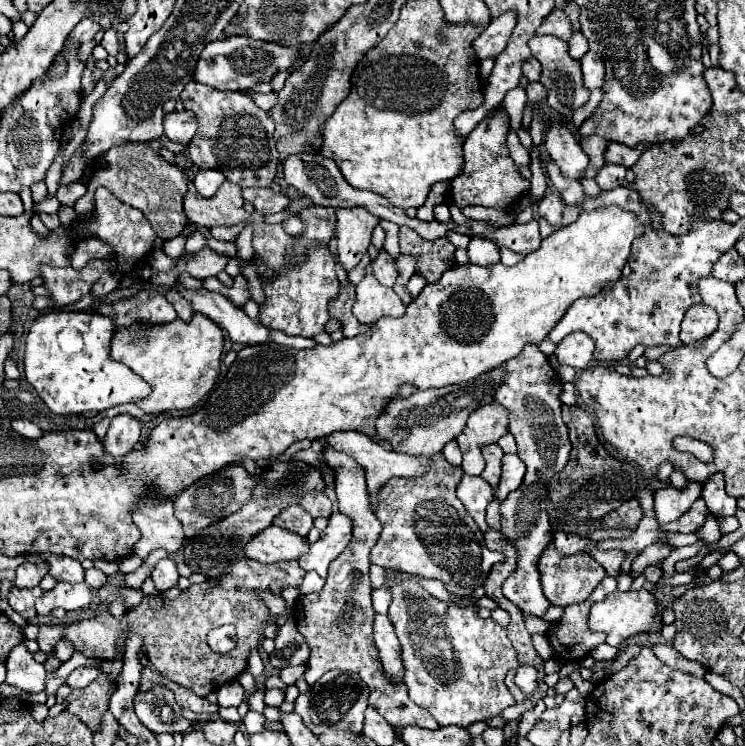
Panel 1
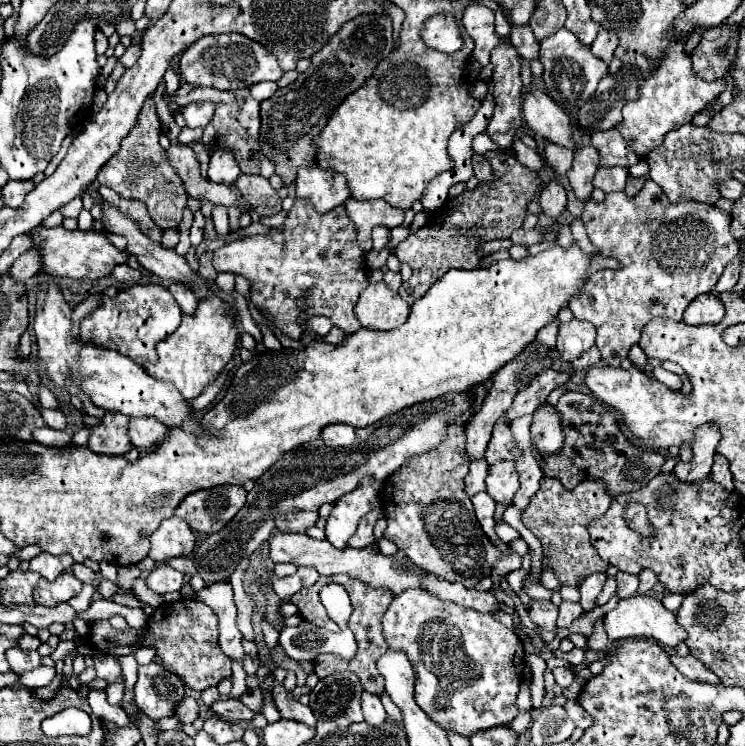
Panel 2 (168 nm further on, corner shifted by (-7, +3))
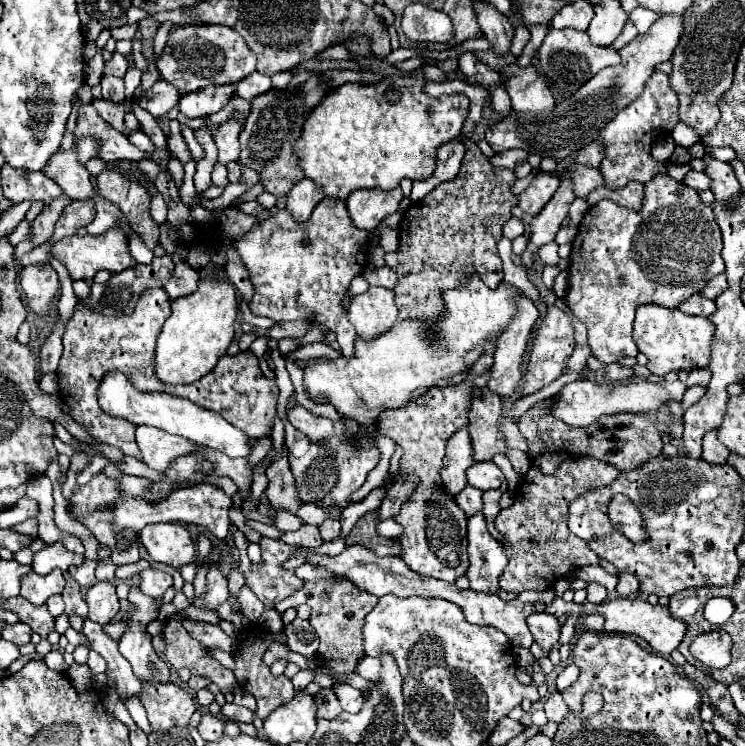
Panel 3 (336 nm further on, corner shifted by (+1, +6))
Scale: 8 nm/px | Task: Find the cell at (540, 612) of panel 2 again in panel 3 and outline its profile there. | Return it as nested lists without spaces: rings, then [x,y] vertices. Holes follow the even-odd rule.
[[[544,612],[528,616],[528,628],[534,636],[534,642],[542,648],[544,654],[548,654],[550,648],[560,640],[560,622],[552,614]]]

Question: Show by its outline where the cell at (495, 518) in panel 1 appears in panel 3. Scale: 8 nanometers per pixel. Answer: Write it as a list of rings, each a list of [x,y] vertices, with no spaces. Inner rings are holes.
[[[556,596],[552,603],[546,606],[546,612],[560,617],[562,614],[578,614],[580,616],[588,616],[591,614],[601,614],[606,616],[606,624],[604,624],[604,630],[606,632],[624,632],[624,634],[634,634],[634,636],[640,636],[644,638],[658,654],[670,654],[672,650],[676,650],[686,634],[686,624],[684,620],[676,620],[670,616],[668,608],[666,606],[652,606],[648,604],[646,600],[640,600],[640,598],[616,598],[612,602],[592,604],[587,602],[584,604],[576,604],[574,602],[565,602],[562,598]]]

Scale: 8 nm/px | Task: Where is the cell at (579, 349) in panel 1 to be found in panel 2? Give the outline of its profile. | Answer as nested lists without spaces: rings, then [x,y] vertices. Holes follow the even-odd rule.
[[[572,319],[570,323],[560,325],[556,351],[564,363],[570,363],[570,361],[582,357],[594,345],[596,345],[596,331],[594,331],[592,323]]]

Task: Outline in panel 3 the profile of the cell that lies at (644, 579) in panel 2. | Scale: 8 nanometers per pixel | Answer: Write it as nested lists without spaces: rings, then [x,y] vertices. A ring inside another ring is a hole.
[[[618,574],[618,578],[620,578],[618,586],[616,586],[616,594],[618,596],[630,596],[630,594],[638,592],[640,582],[632,574]]]

